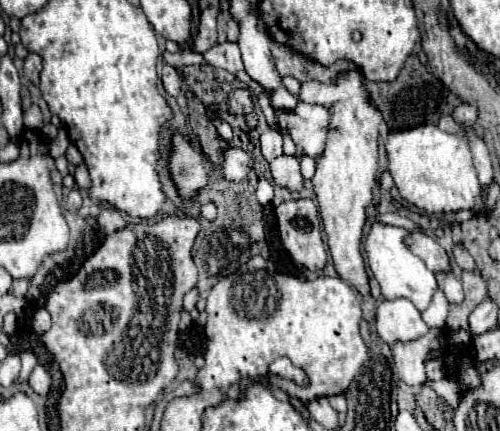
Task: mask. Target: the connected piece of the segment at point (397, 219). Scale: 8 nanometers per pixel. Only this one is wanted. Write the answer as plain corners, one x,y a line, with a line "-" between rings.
387,213
383,215
379,215
377,221
380,223
385,223
387,225
395,225
395,226
402,226
403,228
409,231
420,230
423,233
427,233
420,225
413,222
407,217
401,217
396,213

